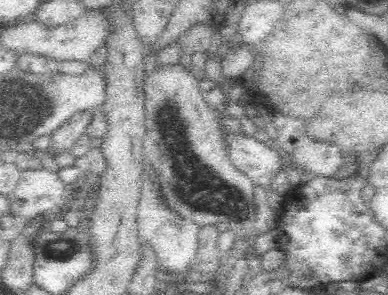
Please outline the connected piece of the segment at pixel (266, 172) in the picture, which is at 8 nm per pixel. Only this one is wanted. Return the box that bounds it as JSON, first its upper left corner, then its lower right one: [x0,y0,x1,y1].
[227,133,282,185]

